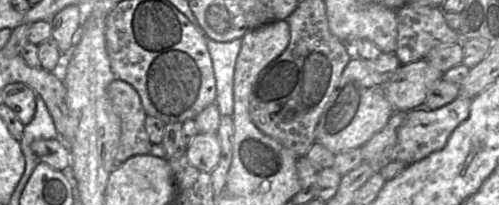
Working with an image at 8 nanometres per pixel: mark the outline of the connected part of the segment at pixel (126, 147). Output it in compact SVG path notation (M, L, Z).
M115 78L107 94L121 121L121 135L114 155L114 168L136 155L150 154L151 142L145 129L147 114L137 91L127 82Z

